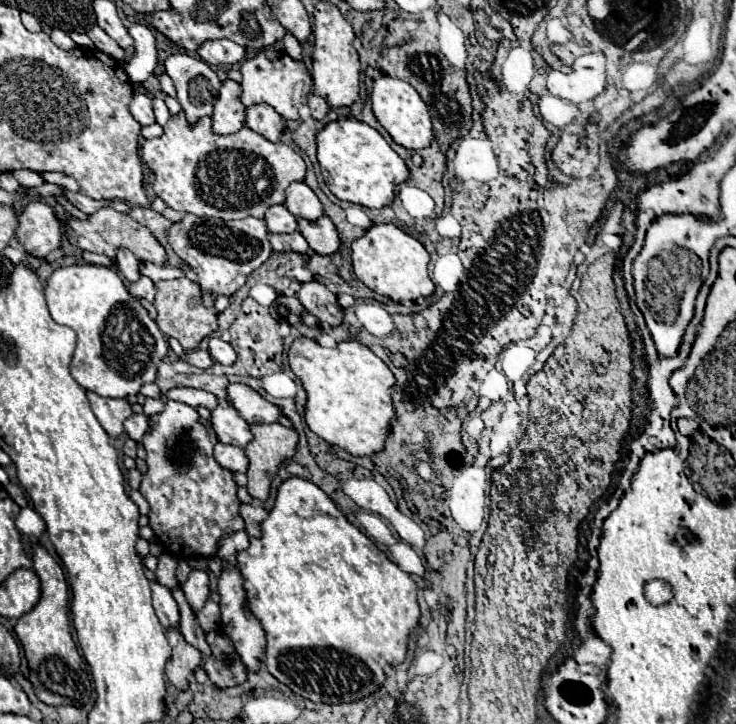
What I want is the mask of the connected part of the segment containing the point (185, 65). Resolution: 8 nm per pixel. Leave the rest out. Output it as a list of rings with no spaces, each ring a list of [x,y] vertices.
[[[186,53],[170,55],[164,65],[166,73],[176,85],[176,99],[182,105],[186,121],[194,125],[194,121],[212,115],[214,101],[218,99],[218,89],[222,87],[216,71],[212,71],[206,61]]]

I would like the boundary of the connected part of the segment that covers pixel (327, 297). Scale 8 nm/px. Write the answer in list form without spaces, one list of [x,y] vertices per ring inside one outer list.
[[[320,281],[302,283],[298,299],[306,311],[310,311],[314,317],[318,317],[320,323],[332,323],[332,319],[336,319],[328,311],[328,303],[336,303],[336,297]]]

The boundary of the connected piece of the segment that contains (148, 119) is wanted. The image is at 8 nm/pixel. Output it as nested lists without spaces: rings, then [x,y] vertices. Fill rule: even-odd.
[[[134,91],[134,99],[130,103],[130,113],[134,115],[134,119],[144,127],[144,125],[152,125],[156,123],[154,111],[152,111],[152,101],[148,95]]]

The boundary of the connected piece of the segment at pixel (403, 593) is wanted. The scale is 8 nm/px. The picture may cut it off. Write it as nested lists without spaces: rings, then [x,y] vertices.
[[[290,477],[286,479],[276,495],[276,503],[274,509],[270,511],[268,519],[262,523],[262,537],[260,539],[252,539],[250,547],[242,553],[238,553],[238,569],[244,575],[244,587],[248,591],[248,601],[252,607],[252,613],[260,619],[264,631],[266,631],[266,665],[268,671],[284,685],[288,685],[296,695],[306,697],[314,703],[352,703],[358,699],[364,699],[372,693],[376,693],[386,679],[384,673],[384,665],[398,665],[406,659],[406,651],[408,651],[408,641],[410,641],[410,633],[420,625],[420,607],[416,601],[416,583],[410,579],[410,575],[406,571],[402,571],[398,565],[394,565],[386,553],[382,553],[376,543],[364,535],[358,527],[354,527],[344,513],[336,507],[336,503],[322,491],[318,489],[318,485],[314,485],[312,481],[300,479],[300,477]]]

